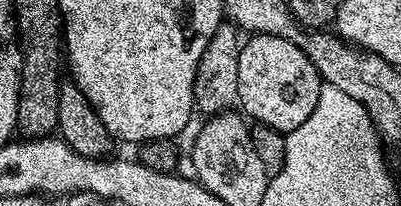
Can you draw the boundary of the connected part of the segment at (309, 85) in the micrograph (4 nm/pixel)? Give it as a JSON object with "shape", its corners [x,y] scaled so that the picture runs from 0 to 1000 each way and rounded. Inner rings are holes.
{"shape":[[[646,160],[606,194],[594,277],[594,519],[621,583],[661,597],[673,626],[701,646],[743,626],[743,607],[753,607],[753,587],[763,587],[763,568],[783,549],[800,417],[793,335],[783,335],[773,277],[763,277],[763,257],[741,209],[726,209],[721,189],[691,170]]]}

